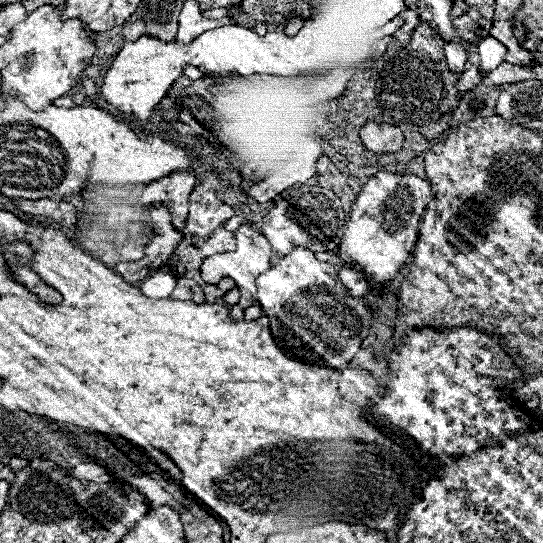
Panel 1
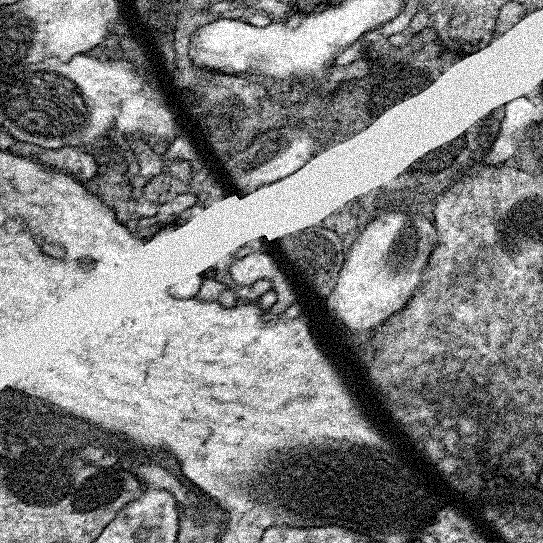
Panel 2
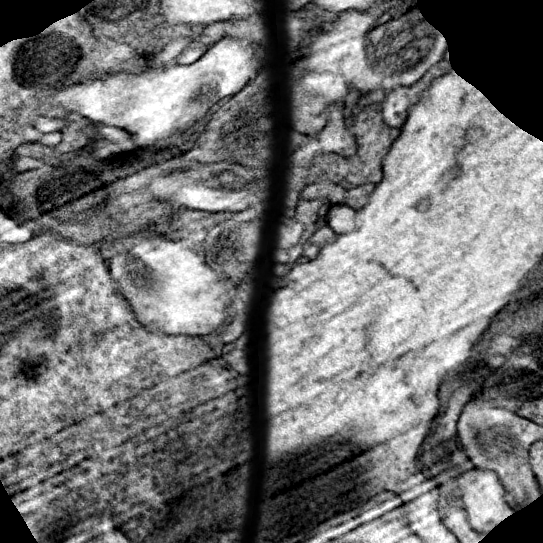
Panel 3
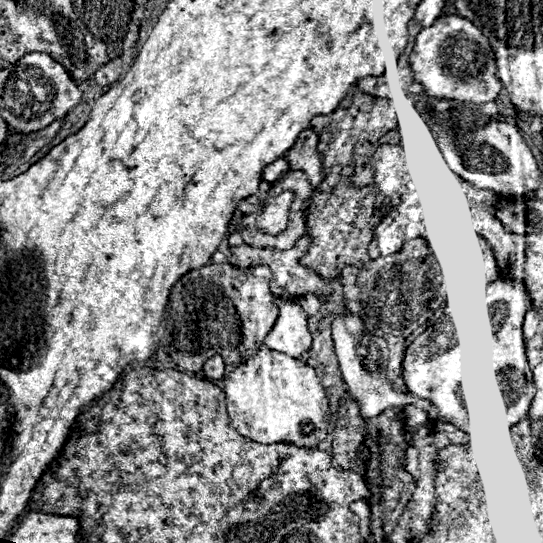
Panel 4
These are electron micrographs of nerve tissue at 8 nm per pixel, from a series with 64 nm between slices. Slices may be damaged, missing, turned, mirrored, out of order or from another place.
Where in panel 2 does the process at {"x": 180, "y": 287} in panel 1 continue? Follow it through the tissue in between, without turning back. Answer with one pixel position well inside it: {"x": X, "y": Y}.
{"x": 211, "y": 290}

